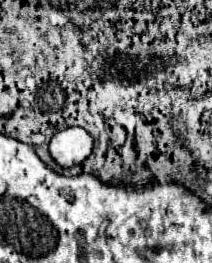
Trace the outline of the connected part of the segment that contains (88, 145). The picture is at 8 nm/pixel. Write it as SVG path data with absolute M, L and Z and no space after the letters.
M66 127L50 141L50 155L60 167L82 163L94 149L94 137L82 127Z

